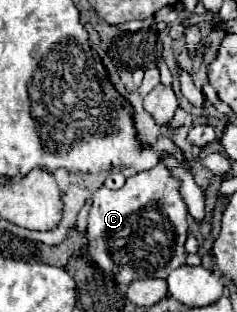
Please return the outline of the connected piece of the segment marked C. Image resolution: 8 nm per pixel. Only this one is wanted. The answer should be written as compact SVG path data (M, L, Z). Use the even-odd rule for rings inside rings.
M170 138L158 140L154 150L160 156L154 168L126 178L126 184L118 190L100 186L92 194L86 232L88 250L92 260L120 284L144 278L168 278L172 270L186 262L184 242L188 238L188 206L180 196L180 180L172 176L162 156L174 156L186 170L190 170L190 162ZM158 212L166 212L166 216Z

